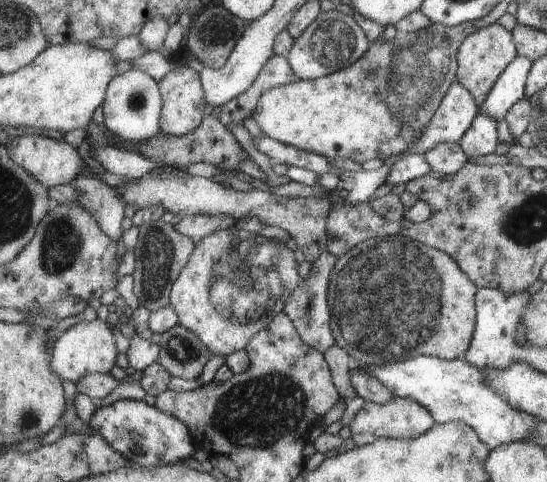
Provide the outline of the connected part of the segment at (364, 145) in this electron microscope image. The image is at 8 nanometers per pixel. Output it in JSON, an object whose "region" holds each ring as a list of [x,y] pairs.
{"region":[[[376,40],[363,57],[355,61],[354,65],[341,69],[339,72],[328,74],[311,80],[298,80],[268,91],[258,102],[252,118],[257,122],[264,135],[276,141],[293,145],[297,149],[309,151],[317,155],[331,159],[351,159],[363,164],[372,159],[387,159],[403,153],[425,131],[407,132],[399,129],[399,121],[391,117],[387,109],[385,97],[389,91],[389,65],[393,65],[393,44],[392,41]]]}

